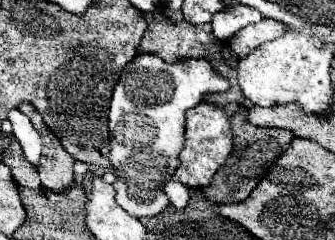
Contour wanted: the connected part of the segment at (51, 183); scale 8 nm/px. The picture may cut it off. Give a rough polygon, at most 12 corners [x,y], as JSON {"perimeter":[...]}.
{"perimeter":[[32,103],[18,107],[42,137],[40,181],[64,191],[74,181],[74,159],[46,127]]}

